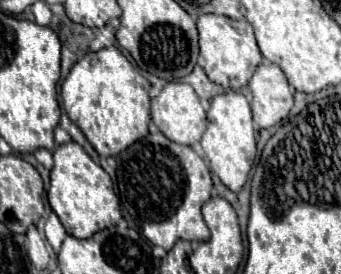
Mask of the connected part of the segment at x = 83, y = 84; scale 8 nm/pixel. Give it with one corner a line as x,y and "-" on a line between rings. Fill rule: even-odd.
102,48
80,58
62,82
62,102
70,120
84,132
94,150
108,158
120,154
132,140
148,134
150,82
140,76
118,48

